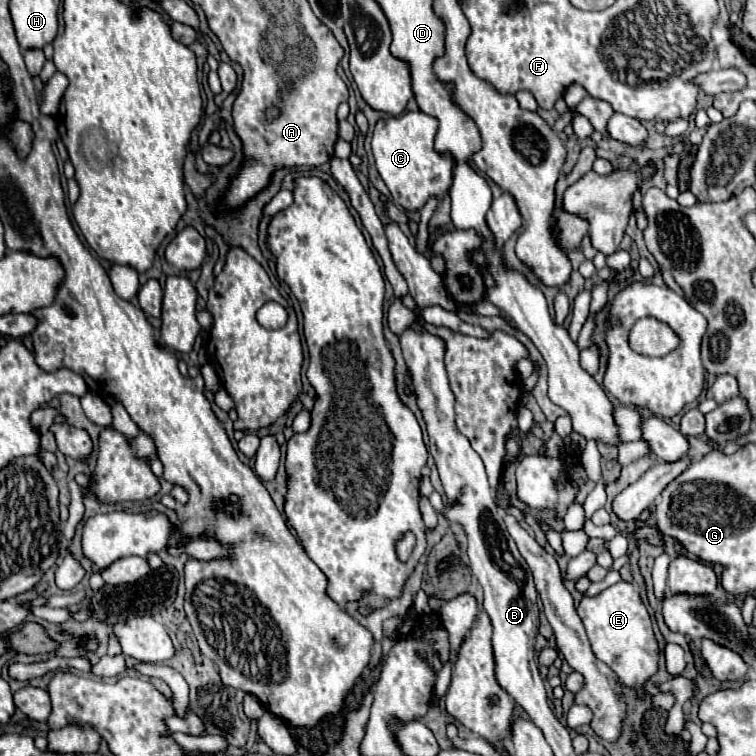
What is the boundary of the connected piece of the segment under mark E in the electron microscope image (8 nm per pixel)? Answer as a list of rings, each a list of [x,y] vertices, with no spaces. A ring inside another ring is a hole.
[[[619,581],[595,597],[583,595],[577,607],[577,615],[587,629],[593,653],[603,663],[607,663],[627,687],[639,689],[655,675],[659,659],[657,641],[653,635],[649,613],[639,597],[639,589],[633,583]]]

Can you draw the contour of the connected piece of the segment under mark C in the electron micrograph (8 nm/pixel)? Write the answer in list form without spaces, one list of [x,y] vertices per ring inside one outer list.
[[[407,111],[399,117],[387,117],[375,125],[371,145],[377,171],[391,191],[393,201],[405,211],[421,211],[431,197],[437,197],[441,201],[451,187],[453,163],[449,157],[441,157],[433,149],[435,133],[437,119],[421,111]]]

